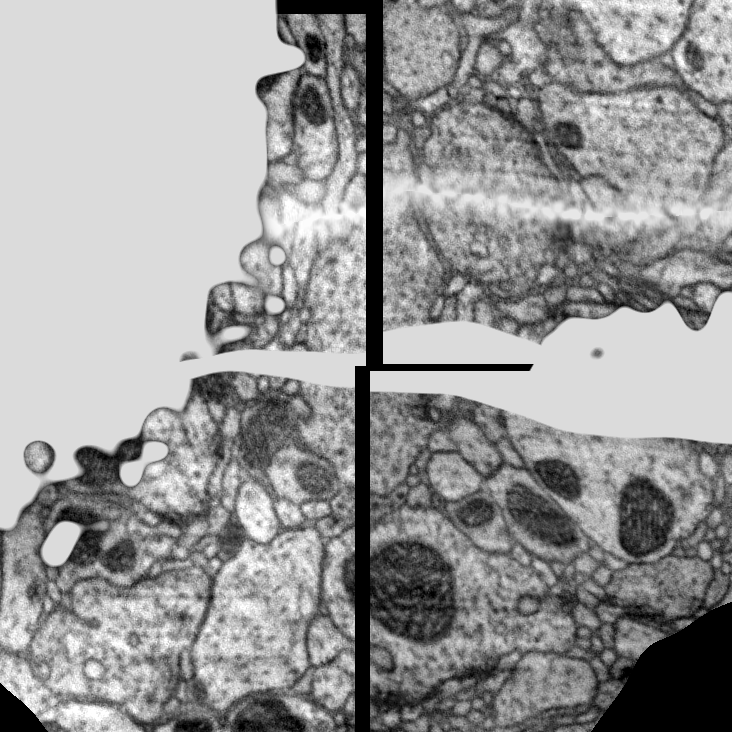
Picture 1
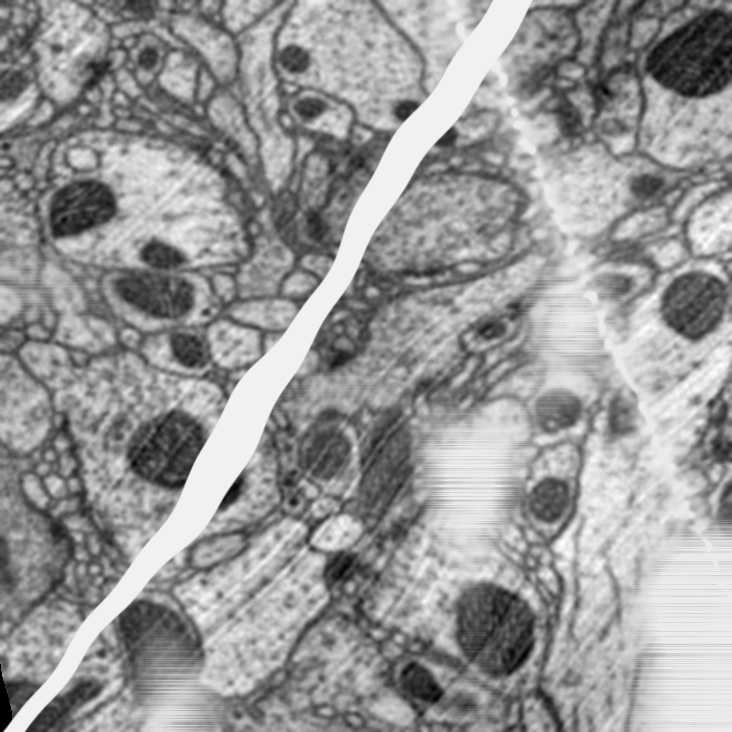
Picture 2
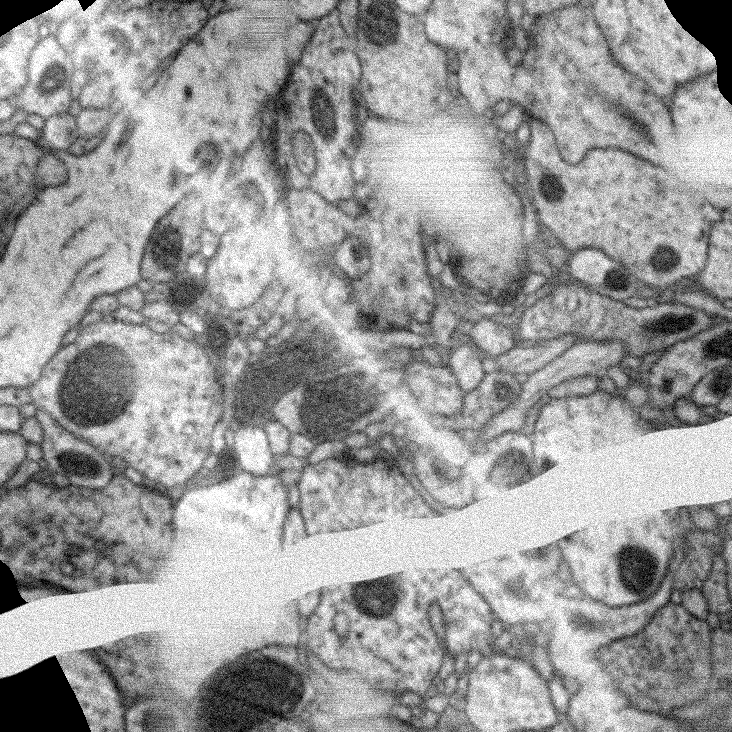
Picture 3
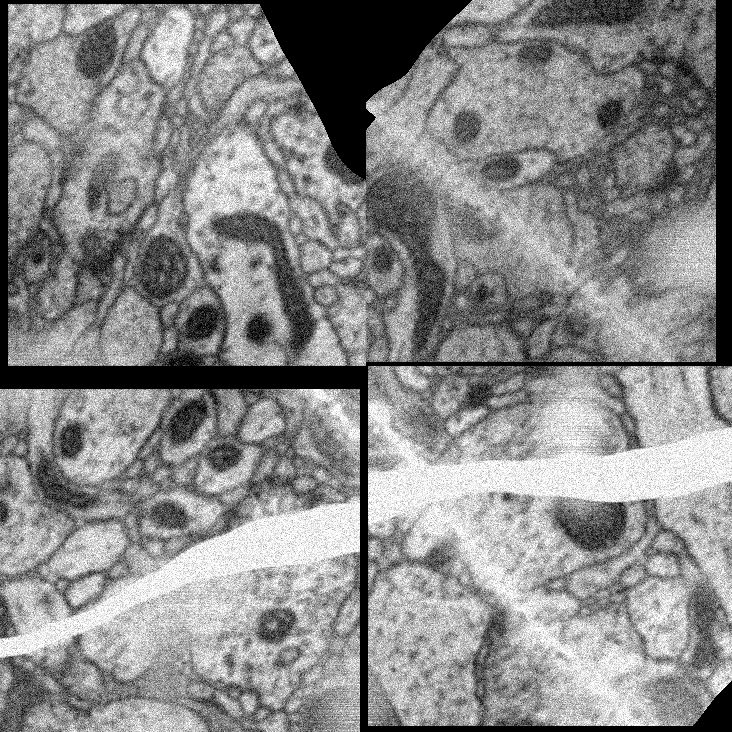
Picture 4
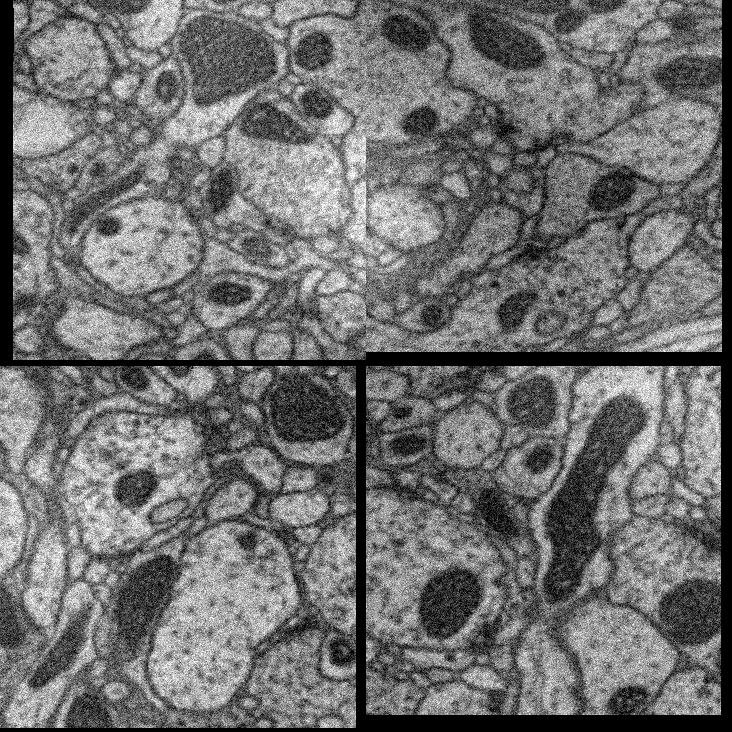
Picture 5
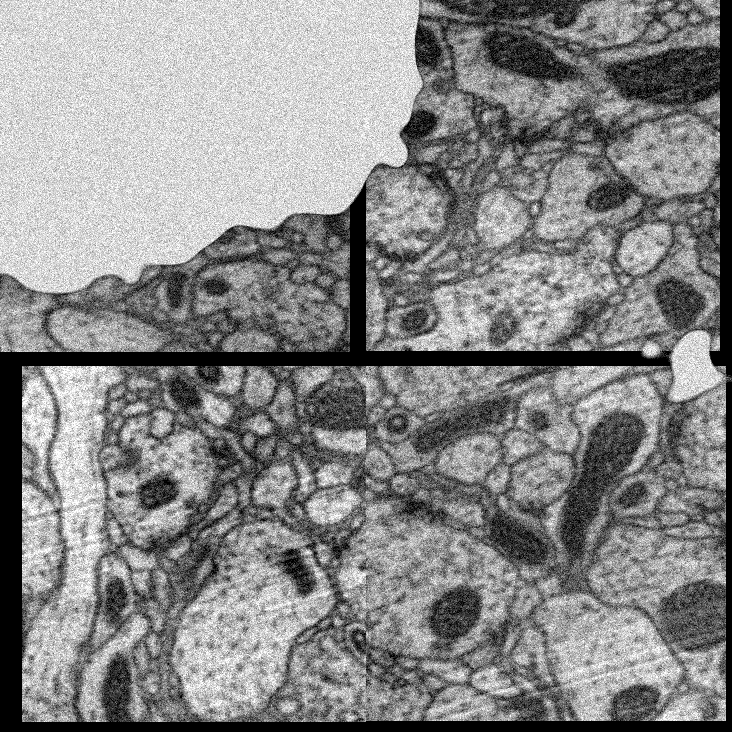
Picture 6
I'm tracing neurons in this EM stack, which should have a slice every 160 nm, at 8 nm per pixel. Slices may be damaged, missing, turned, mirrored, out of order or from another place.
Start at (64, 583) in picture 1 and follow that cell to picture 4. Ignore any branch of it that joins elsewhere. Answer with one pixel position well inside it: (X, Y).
(586, 582)

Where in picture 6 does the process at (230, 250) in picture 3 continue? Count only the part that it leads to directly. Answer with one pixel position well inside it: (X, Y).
(468, 460)

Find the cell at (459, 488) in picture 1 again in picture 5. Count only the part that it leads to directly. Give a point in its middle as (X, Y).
(272, 351)

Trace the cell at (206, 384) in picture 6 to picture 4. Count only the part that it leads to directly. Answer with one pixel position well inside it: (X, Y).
(224, 463)

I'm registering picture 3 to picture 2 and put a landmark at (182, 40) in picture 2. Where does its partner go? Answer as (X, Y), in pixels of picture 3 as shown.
(730, 341)

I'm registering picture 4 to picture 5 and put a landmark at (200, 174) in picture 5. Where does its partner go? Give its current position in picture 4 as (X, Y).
(467, 315)

